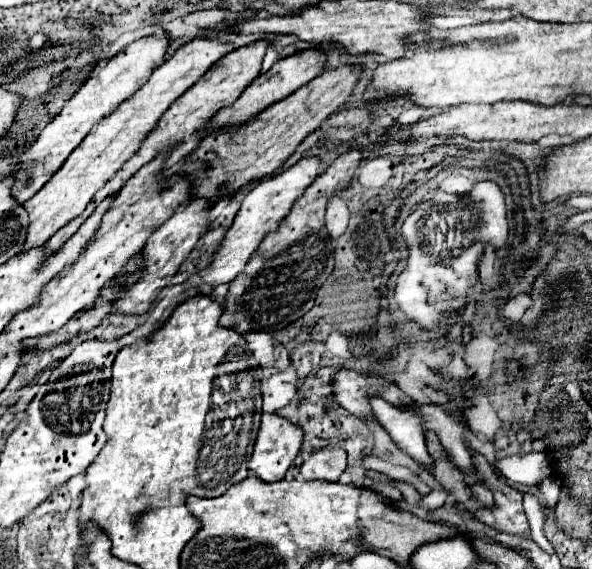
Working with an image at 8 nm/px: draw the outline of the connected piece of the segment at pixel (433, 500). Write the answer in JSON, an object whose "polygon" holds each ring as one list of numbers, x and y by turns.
{"polygon":[[433,490,431,494,427,494,427,496,423,496,423,500,421,500,421,506,423,508,439,508,439,506,443,506,445,504,445,500,447,500,447,492,445,490]]}

